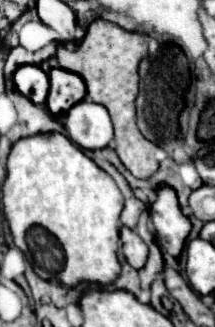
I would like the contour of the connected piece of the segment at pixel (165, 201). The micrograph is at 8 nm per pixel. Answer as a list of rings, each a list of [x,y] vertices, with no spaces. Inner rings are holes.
[[[162,187],[156,191],[156,201],[150,207],[150,215],[160,233],[160,247],[178,259],[192,223],[182,215],[174,189]]]

